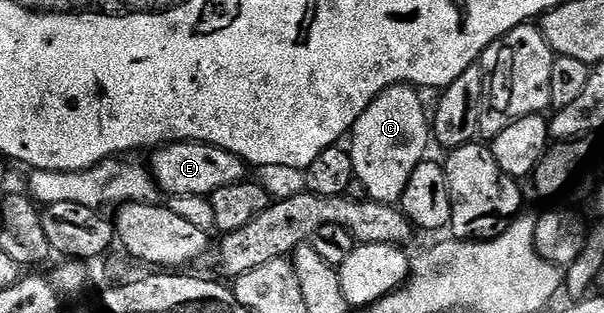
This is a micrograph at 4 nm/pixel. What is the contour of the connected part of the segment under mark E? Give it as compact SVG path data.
M175 141L171 145L162 145L152 150L147 168L157 182L158 190L172 197L208 198L221 186L246 180L247 166L241 158L214 145L205 145L201 141Z

